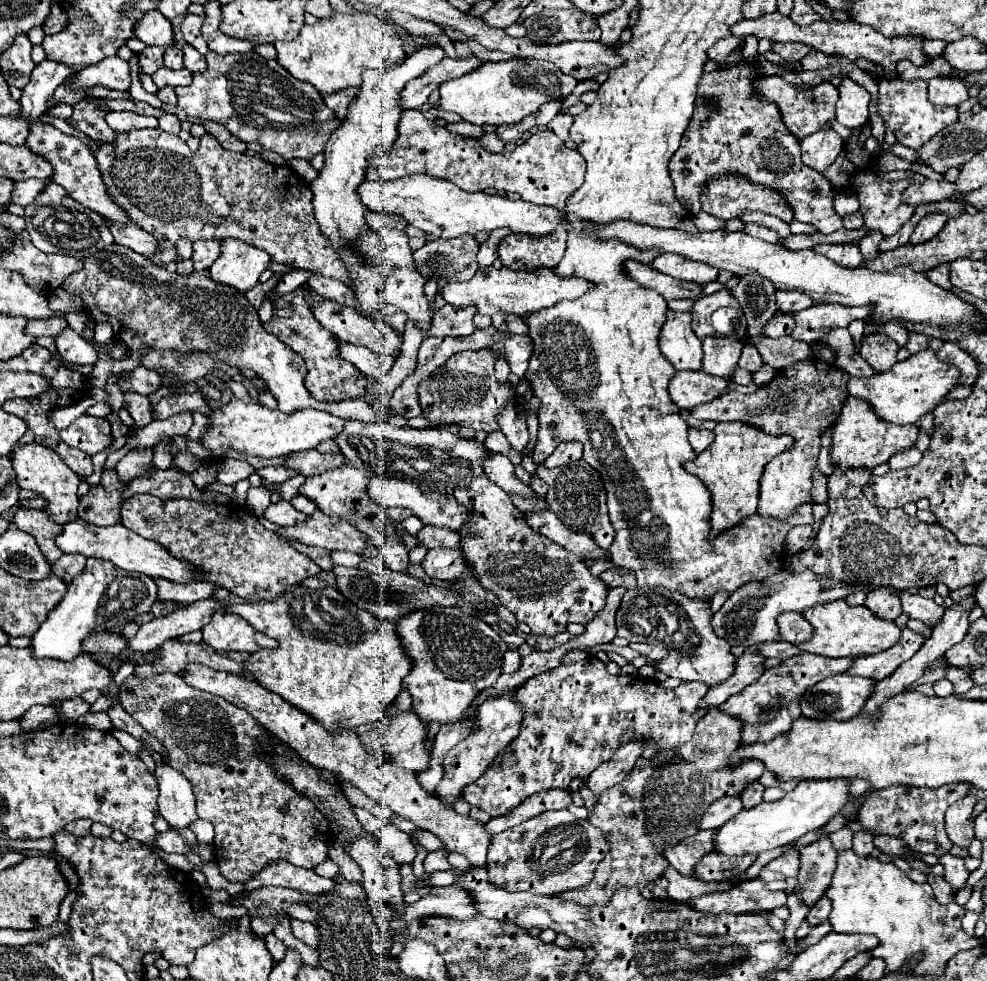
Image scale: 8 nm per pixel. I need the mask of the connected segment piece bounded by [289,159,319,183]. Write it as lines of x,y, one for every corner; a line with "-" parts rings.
291,159
289,165
291,165
291,169
293,169
299,177
303,177
307,183
311,183
311,181
319,175
319,173
311,167
311,163
305,161
305,159

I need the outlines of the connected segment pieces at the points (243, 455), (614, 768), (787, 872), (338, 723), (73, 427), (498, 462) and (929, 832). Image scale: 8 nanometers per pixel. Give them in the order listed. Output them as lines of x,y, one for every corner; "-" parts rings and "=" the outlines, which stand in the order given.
229,380
227,386
233,391
231,401
223,407
213,409
213,413
209,415
207,431
201,437
201,445
211,451
213,461
221,461
221,459
245,461
247,457
271,459
271,457
281,457
297,451
315,449
321,441
335,439
335,435
343,429
343,423
347,421
315,409
303,409
303,411
285,415
279,409
269,409
253,401
241,383
=
643,739
621,745
621,749
617,749
613,759
609,759
605,765
599,765
591,773
587,781
587,789
599,795
617,783
621,783
625,775
635,767
635,761
641,757
641,753
643,753
=
791,849
791,851
783,853
781,857
773,859
773,861
771,861
765,869
781,871
785,877
797,877
799,867
801,867
801,861
799,861
799,851
797,851
797,849
=
293,587
279,595
275,601
269,603
241,603
241,605
223,605
215,599
203,599
195,601
189,607
181,607
175,613
167,617
157,617
143,627
139,627
137,635
129,641
131,653
147,653
157,647
161,647
167,639
173,639
177,635
185,635
191,631
199,631
203,625
211,621
213,611
231,611
247,619
257,631
261,631
267,637
273,637
279,641
277,649
259,649
251,653
245,661
245,671
253,675
253,679
281,695
287,703
297,707
299,711
305,711
311,715
317,723
321,723
329,733
339,733
341,729
355,729
359,725
371,723
371,721
383,721
387,707
395,701
399,691
403,689
403,677
413,667
411,659
405,655
401,641
393,629
393,623
379,621
371,613
355,607
349,599
345,599
341,593
337,593
335,587
325,589
303,589
=
81,415
61,431
61,439
67,445
75,445
85,453
95,455
111,447
111,425
107,419
=
491,451
491,457
489,457
489,461
485,461
483,471
505,493
515,493
515,495
523,495
523,497
533,497
535,495
523,481
519,481
515,477
515,465
501,453
=
952,783
937,789
913,789
905,785
891,785
879,791
873,791
865,805
859,811
859,823
877,835
893,835
907,841
907,845
917,853
931,853
931,855
945,855
953,847
945,833
945,811
951,803
963,799
969,793
969,784

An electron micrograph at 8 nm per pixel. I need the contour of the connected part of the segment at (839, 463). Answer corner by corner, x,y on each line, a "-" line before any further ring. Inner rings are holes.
849,397
831,431
831,465
839,469
873,469
881,463
887,463
889,457
893,457
897,451
913,447
917,433
917,425
885,423
875,415
875,411
865,401

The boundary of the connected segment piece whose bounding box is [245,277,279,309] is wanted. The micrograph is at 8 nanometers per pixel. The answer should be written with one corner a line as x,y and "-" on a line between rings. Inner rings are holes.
271,277
267,283
259,283
259,285
255,285
253,289
249,289
249,291
245,293
245,297
249,299
249,303
251,303
255,309
259,309
261,303
263,303
263,299
265,299
265,291
271,291
277,283
279,283
279,281
273,281
273,277

